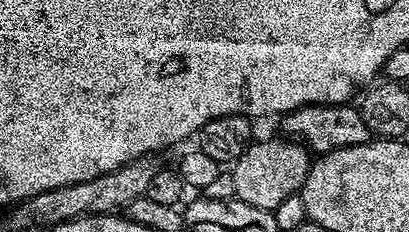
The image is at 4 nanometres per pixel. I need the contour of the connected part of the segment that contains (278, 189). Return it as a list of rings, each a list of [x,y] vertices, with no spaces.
[[[289,139],[281,140],[255,140],[246,148],[244,155],[240,155],[240,159],[233,162],[234,197],[237,200],[243,201],[244,203],[252,203],[252,207],[260,207],[261,209],[273,211],[276,207],[280,207],[280,203],[284,203],[284,199],[295,196],[301,190],[304,179],[308,179],[308,171],[312,164],[311,154],[305,145],[300,145],[297,141],[291,141]]]

